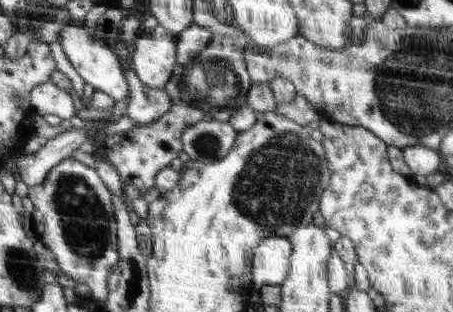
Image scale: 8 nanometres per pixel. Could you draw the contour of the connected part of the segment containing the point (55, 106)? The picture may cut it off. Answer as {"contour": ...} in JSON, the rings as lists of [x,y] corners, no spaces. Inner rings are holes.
{"contour":[[[54,83],[35,86],[31,93],[31,103],[39,115],[54,114],[64,120],[76,116],[79,107],[73,93]]]}

